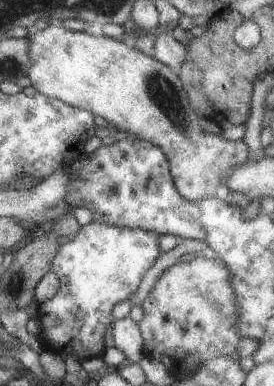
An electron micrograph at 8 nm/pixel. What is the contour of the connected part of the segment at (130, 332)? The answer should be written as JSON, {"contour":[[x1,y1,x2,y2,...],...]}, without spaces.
{"contour":[[123,317,119,321,113,319,111,323,111,333,109,333,113,347,121,349,127,357,127,363,137,363,139,359,143,359,145,351,143,351,143,337,139,331,139,323,131,321,131,317]]}

